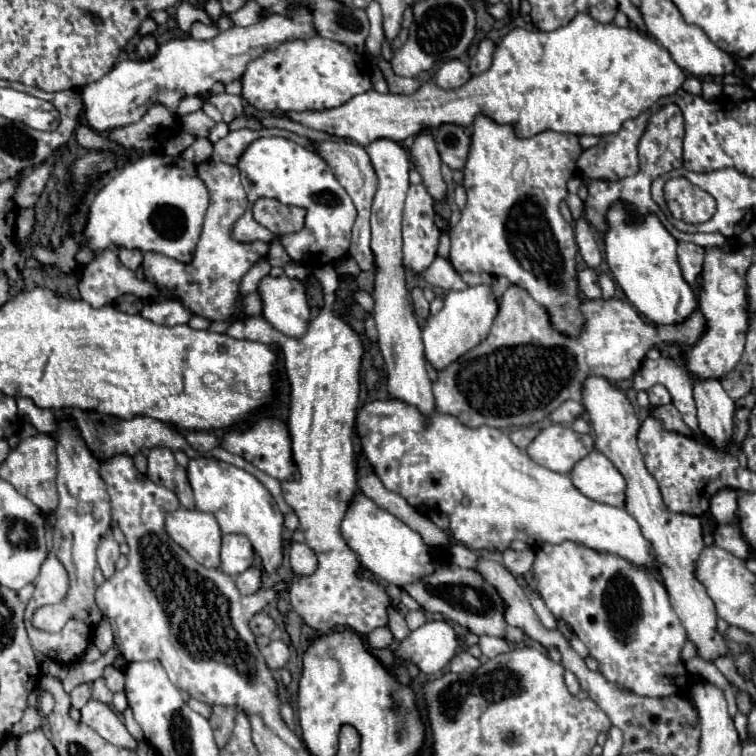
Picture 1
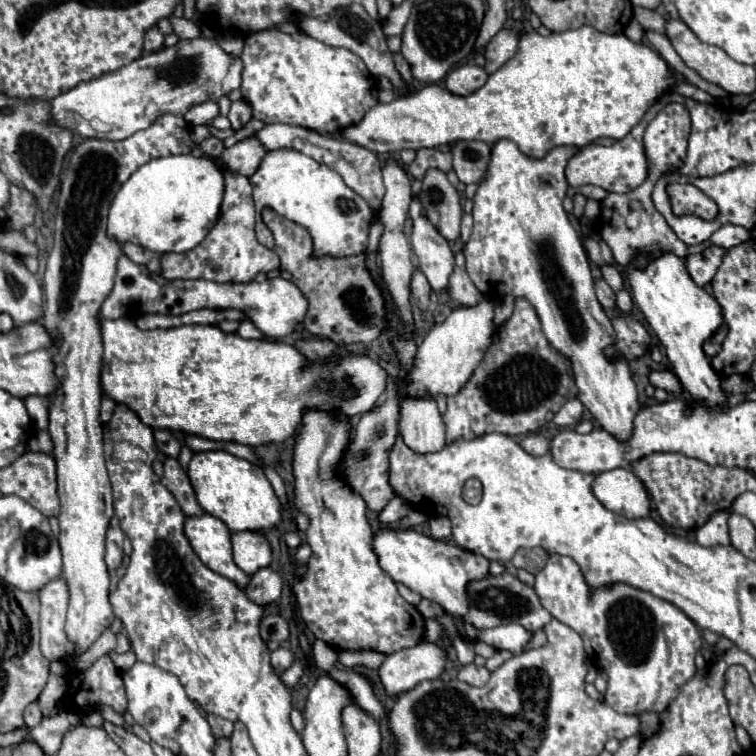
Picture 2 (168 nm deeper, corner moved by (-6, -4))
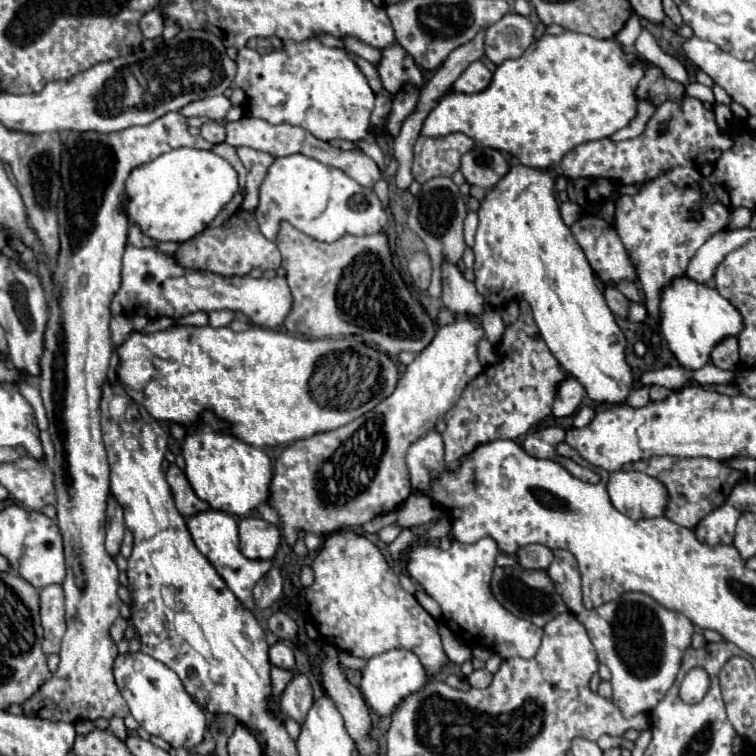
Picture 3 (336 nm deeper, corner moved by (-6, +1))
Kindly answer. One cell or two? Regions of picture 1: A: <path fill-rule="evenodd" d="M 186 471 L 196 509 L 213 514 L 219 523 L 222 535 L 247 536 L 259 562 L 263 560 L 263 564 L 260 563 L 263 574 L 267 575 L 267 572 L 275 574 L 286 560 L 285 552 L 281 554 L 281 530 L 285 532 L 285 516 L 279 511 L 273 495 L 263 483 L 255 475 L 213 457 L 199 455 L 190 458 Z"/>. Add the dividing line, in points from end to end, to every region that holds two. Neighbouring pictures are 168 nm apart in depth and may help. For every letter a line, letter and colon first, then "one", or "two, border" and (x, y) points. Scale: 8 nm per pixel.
A: one

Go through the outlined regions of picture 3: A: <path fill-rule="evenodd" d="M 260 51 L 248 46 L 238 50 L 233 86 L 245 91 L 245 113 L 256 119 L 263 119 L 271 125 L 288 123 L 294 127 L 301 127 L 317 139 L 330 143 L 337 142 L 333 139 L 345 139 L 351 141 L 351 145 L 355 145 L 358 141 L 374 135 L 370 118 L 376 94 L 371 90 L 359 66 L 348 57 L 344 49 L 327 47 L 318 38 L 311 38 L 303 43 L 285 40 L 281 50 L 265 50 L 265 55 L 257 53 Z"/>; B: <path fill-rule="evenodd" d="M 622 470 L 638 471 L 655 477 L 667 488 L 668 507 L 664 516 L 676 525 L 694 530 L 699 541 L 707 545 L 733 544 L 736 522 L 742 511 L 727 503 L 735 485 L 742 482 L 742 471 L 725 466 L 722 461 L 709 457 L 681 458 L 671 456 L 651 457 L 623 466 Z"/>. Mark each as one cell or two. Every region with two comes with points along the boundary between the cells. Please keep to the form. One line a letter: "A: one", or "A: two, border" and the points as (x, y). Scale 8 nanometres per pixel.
A: one
B: two, border (726, 502), (711, 510), (694, 529)

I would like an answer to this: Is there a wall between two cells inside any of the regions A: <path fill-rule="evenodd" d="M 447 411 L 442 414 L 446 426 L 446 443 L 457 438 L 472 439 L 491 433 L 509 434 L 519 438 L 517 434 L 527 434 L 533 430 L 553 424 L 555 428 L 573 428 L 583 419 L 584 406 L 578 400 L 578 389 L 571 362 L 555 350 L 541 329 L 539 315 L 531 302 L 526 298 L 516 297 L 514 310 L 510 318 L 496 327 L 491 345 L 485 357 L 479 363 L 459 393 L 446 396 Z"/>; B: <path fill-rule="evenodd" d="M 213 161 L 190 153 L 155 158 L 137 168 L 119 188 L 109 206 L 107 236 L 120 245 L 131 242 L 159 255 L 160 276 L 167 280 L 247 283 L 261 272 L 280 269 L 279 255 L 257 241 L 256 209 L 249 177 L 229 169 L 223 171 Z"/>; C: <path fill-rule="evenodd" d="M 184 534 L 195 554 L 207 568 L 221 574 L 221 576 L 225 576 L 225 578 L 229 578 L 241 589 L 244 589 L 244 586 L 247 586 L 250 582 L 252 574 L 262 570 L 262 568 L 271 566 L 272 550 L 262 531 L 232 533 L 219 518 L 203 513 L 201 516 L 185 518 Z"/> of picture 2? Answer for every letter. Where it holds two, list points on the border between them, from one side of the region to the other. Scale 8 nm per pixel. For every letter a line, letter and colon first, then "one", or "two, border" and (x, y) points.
A: two, border (577, 397), (569, 399), (554, 414), (552, 423)
B: two, border (223, 171), (224, 188), (219, 213), (206, 236), (187, 251), (159, 255)
C: two, border (231, 532), (229, 540), (232, 560), (249, 577)

